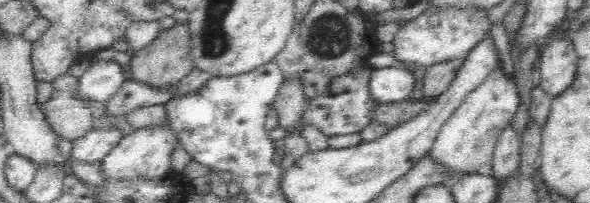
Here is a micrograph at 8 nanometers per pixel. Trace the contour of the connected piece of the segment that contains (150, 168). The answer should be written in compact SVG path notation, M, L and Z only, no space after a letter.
M169 119L155 125L135 129L129 135L123 136L117 147L111 149L109 155L103 157L98 164L105 178L129 179L129 177L161 177L170 169L173 151L180 146L179 134L171 126Z

